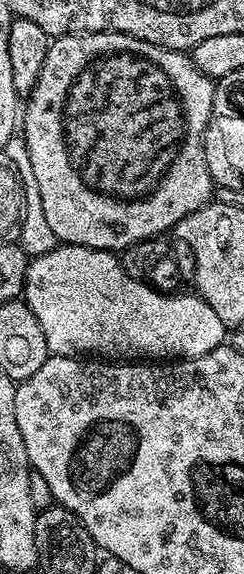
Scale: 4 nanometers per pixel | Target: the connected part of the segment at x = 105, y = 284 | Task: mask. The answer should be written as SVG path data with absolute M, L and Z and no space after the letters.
M129 275L126 278L25 278L23 300L35 312L35 320L39 320L43 336L47 336L50 355L100 355L105 360L184 360L203 356L226 341L227 327L223 320L196 293L160 294L157 291L160 289L144 286L143 282Z

